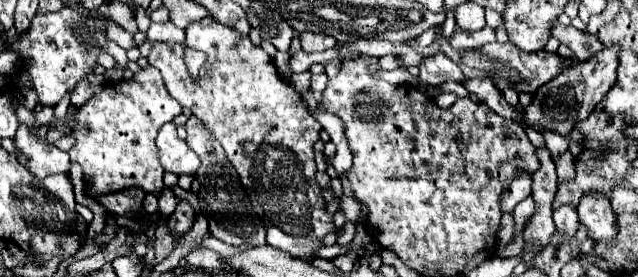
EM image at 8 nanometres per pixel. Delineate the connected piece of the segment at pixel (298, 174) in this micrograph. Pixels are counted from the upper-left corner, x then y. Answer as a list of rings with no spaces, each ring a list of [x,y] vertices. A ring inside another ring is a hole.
[[[209,16],[197,20],[185,28],[185,42],[183,44],[169,44],[169,42],[153,42],[153,50],[147,56],[149,64],[159,68],[167,86],[167,92],[185,108],[189,108],[205,128],[221,142],[227,160],[237,170],[243,188],[247,194],[253,194],[253,208],[257,216],[271,224],[271,242],[269,246],[287,252],[297,260],[311,260],[317,256],[317,250],[323,248],[323,236],[335,230],[333,216],[325,208],[325,200],[321,196],[319,186],[315,184],[315,152],[313,146],[319,140],[321,124],[307,112],[303,106],[301,94],[297,94],[279,74],[273,64],[273,58],[261,48],[253,46],[247,36],[225,28],[211,20]],[[195,48],[205,52],[205,68],[209,74],[193,80],[187,72],[183,50]]]

